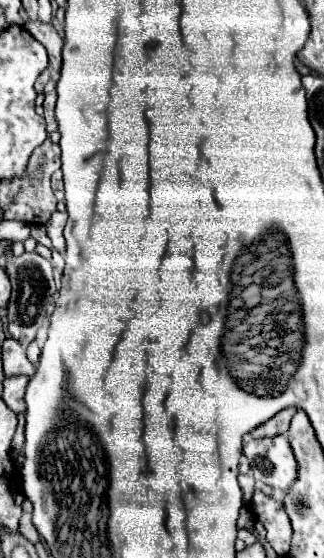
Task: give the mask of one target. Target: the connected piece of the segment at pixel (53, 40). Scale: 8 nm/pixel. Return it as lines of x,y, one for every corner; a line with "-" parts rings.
28,21
24,25
24,29
28,29
28,33
38,39
46,49
48,49
48,57
50,57
50,63
48,63
48,69
38,77
36,81
36,91
42,93
44,85
50,81
50,79
56,79
58,73
60,73
60,51
62,51
62,45
64,45
64,39
58,35
58,31
54,29
52,23
42,23
42,21

